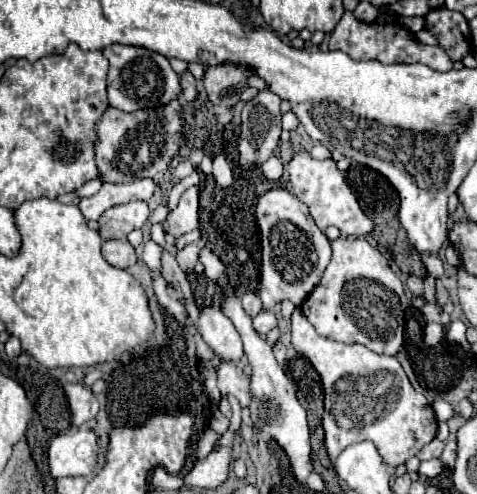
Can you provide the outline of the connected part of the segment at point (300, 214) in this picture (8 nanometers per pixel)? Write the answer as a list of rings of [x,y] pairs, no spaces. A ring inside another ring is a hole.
[[[272,188],[260,196],[256,204],[256,220],[262,244],[262,274],[260,300],[264,310],[272,310],[282,300],[292,300],[296,306],[318,286],[324,268],[330,262],[332,248],[326,234],[310,218],[308,206],[294,198],[286,188]]]

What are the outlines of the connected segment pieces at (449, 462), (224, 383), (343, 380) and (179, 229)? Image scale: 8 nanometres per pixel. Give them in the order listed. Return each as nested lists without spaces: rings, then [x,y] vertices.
[[[446,440],[446,446],[444,446],[444,452],[442,452],[440,460],[442,460],[442,464],[446,468],[454,466],[454,460],[456,460],[456,440]]]
[[[220,362],[218,368],[218,388],[222,396],[234,396],[240,406],[250,404],[250,376],[232,362]]]
[[[300,308],[292,314],[292,344],[304,354],[324,384],[326,448],[334,462],[350,444],[370,440],[392,468],[416,456],[436,436],[436,416],[428,400],[418,394],[394,356],[376,354],[362,344],[340,344],[316,334]]]
[[[198,186],[188,188],[174,210],[168,212],[166,220],[162,222],[166,234],[180,238],[198,228]]]

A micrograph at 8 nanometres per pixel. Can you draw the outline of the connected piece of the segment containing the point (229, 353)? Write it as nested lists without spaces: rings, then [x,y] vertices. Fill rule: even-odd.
[[[204,306],[198,318],[198,332],[202,334],[204,342],[216,352],[222,360],[238,362],[244,354],[242,340],[230,318],[214,306]]]

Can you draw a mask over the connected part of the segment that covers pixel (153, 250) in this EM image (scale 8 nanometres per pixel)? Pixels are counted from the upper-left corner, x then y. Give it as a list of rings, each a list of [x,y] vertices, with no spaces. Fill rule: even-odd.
[[[148,240],[144,244],[144,254],[142,254],[142,260],[146,262],[146,266],[150,270],[160,270],[160,258],[162,258],[162,246],[158,244],[152,244],[152,240]]]

